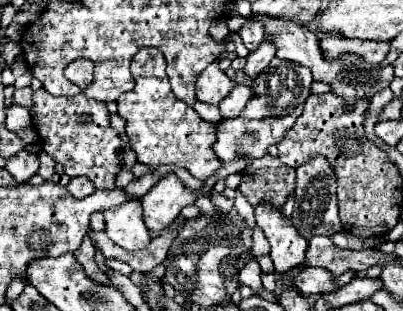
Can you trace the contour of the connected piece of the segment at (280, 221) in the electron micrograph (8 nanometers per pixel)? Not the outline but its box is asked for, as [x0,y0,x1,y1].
[255,203,307,273]

